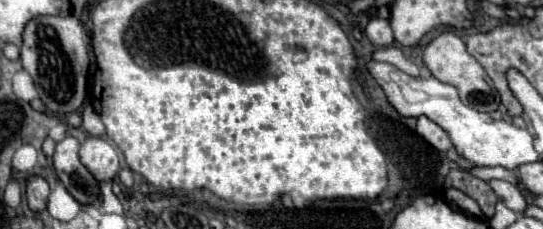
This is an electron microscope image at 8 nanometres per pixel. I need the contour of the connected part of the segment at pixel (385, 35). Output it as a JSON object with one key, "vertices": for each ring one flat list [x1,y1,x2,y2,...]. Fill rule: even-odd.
{"vertices":[[371,18,369,24,365,26,365,34,375,46,389,46,393,44,393,32,389,26,389,20,383,18]]}

